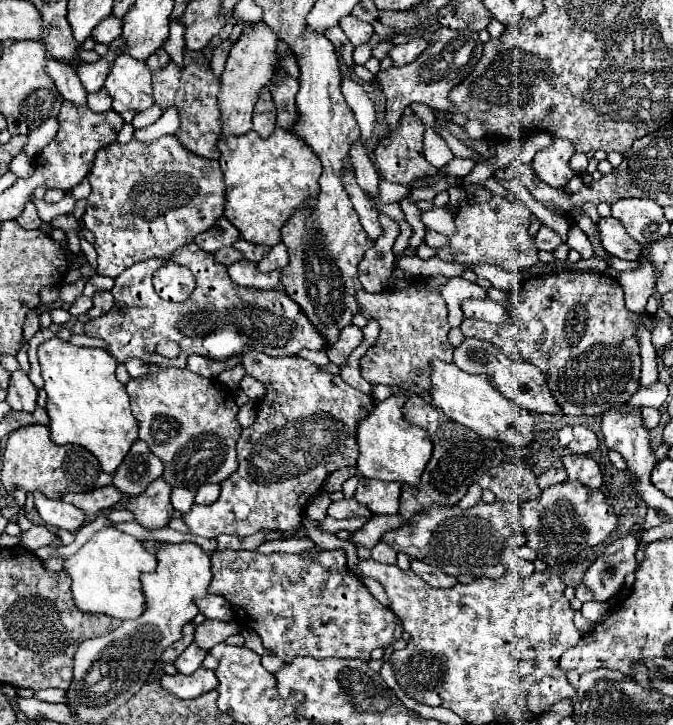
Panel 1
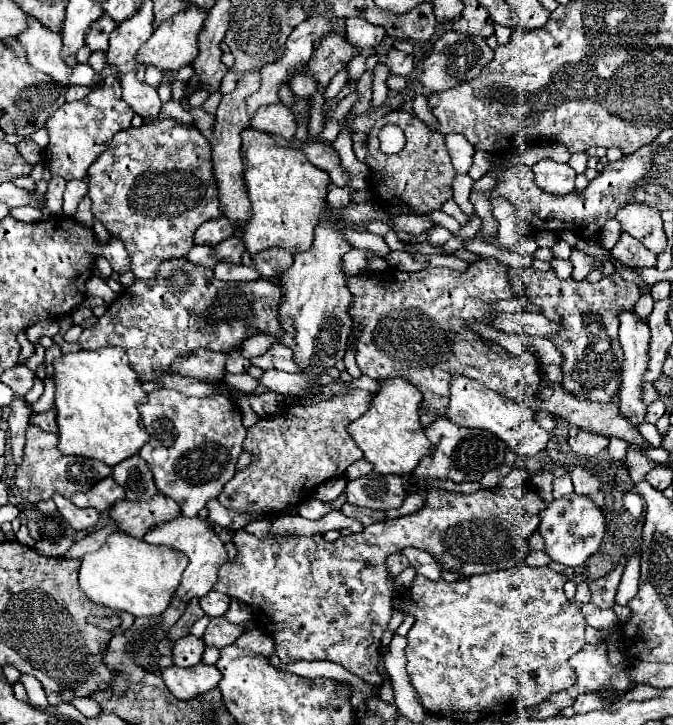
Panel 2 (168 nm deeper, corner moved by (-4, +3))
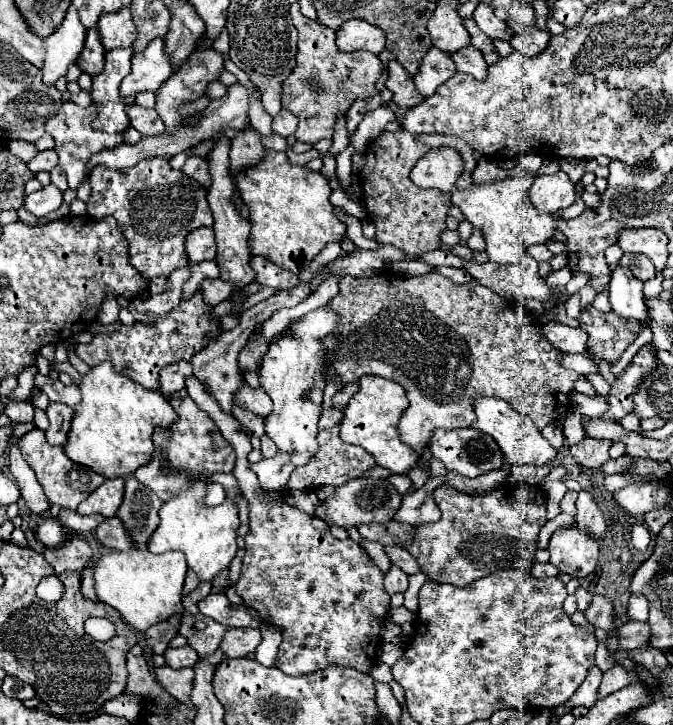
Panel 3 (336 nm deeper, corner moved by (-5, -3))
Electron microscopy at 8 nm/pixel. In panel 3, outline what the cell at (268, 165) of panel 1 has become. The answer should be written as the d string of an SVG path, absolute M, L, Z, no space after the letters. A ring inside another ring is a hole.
M269 150L261 164L241 172L237 184L251 214L249 248L253 256L263 256L299 274L329 242L341 242L347 234L345 224L335 216L329 202L331 188L327 178L305 166L289 164L285 152Z

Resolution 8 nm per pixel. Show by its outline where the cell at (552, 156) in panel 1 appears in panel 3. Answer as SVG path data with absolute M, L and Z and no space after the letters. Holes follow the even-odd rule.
M557 172L553 176L537 176L529 190L529 196L541 214L553 214L575 202L573 186L575 184L563 172Z

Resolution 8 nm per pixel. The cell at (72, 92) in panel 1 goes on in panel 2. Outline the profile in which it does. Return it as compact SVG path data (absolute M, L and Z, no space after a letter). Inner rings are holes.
M30 18L26 32L22 32L18 36L18 40L24 44L26 54L28 54L28 62L36 70L52 76L62 86L70 86L68 78L72 74L72 66L68 66L62 58L60 34L48 30L36 18Z

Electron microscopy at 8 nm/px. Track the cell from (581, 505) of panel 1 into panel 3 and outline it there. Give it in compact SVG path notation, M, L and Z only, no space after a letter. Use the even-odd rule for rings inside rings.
M577 526L559 528L549 540L551 564L573 578L585 578L595 570L601 544L585 536Z

